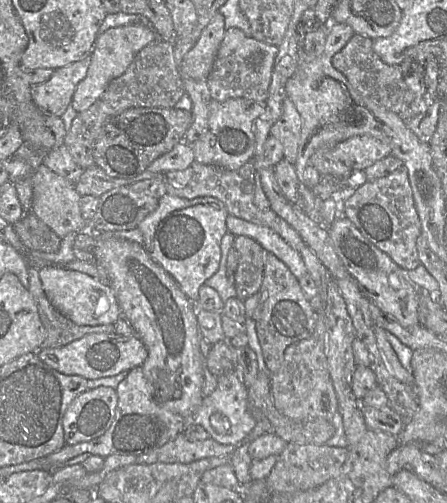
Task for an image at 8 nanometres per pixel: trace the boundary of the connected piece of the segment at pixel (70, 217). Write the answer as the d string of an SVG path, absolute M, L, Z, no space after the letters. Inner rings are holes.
M41 164L32 175L32 209L31 212L44 222L60 239L67 234L81 233L87 221L82 218L80 211L80 195L75 187L64 177L56 174L47 166Z

